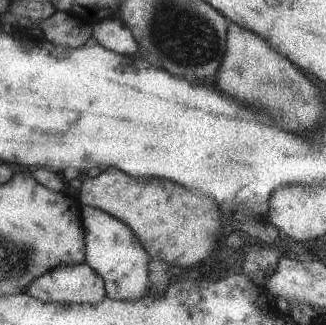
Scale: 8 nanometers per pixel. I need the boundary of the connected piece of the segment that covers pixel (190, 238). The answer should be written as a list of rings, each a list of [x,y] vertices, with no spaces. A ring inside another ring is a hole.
[[[105,168],[95,178],[82,181],[78,199],[81,205],[101,209],[111,216],[124,221],[136,233],[140,243],[147,249],[149,256],[163,260],[168,265],[193,266],[205,260],[221,232],[219,208],[217,204],[203,202],[199,194],[159,178],[131,178],[117,168]]]

